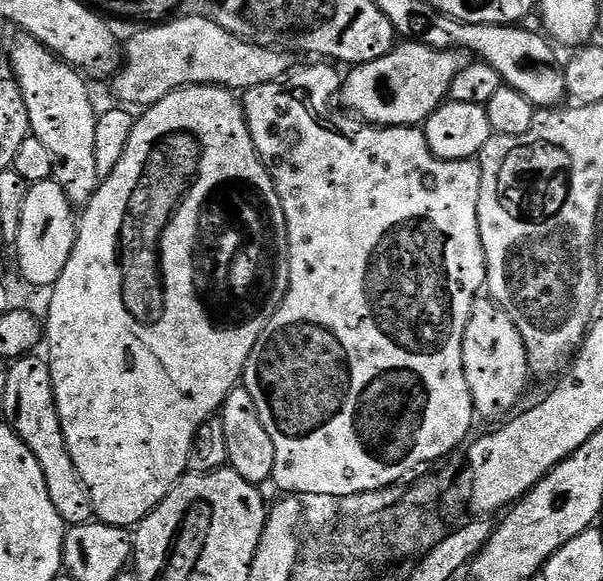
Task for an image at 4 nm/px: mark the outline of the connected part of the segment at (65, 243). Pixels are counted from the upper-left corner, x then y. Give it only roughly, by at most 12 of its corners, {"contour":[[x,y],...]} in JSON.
{"contour":[[35,181],[20,215],[18,269],[53,287],[78,238],[55,181]]}

